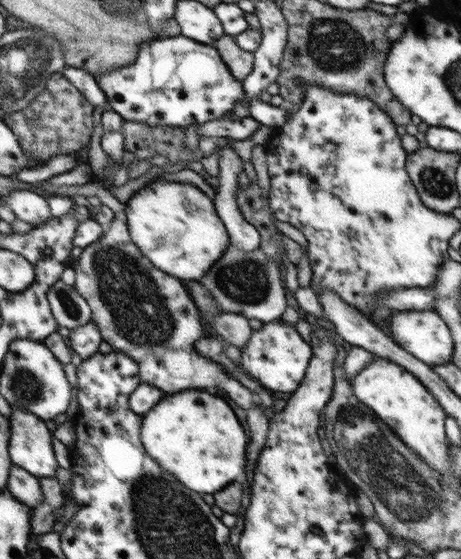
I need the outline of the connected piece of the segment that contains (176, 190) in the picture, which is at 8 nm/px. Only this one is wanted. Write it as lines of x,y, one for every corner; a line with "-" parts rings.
154,179
133,194
124,203
125,214
122,215
132,242
140,246
142,254
148,256
157,269
180,281
200,281
231,244
214,201
198,187
186,182

